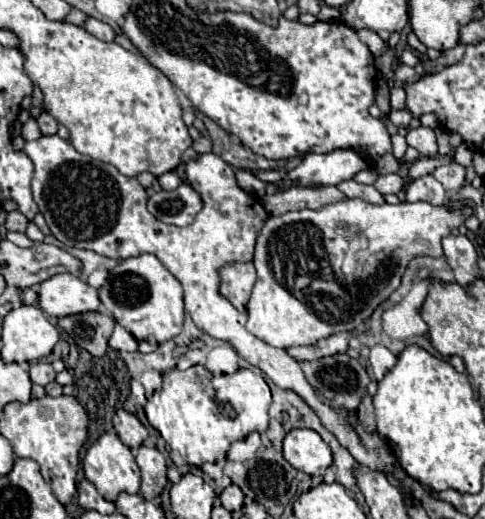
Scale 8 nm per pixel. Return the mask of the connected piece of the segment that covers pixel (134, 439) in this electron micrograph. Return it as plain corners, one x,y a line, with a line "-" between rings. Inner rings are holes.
118,410
116,416
114,416
114,420
112,420
112,424
114,424
114,430
118,432
120,440
122,440
128,448
132,448
132,450
138,450
138,446
140,446
140,444
144,442
144,438
148,436
146,426
144,426
134,414
130,414
130,412
126,412
126,410

